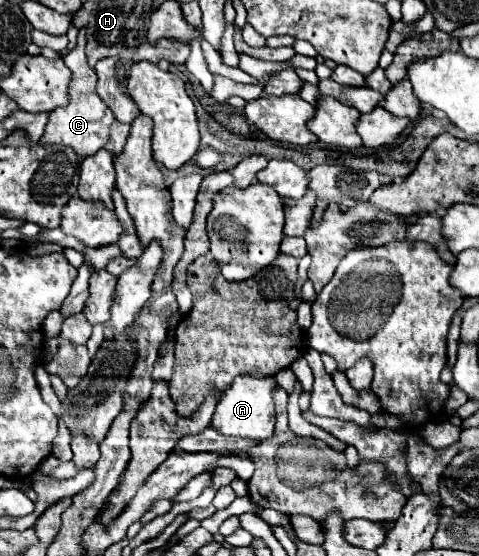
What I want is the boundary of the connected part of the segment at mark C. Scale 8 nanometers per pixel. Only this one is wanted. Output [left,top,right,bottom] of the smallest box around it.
[39,30,115,158]

